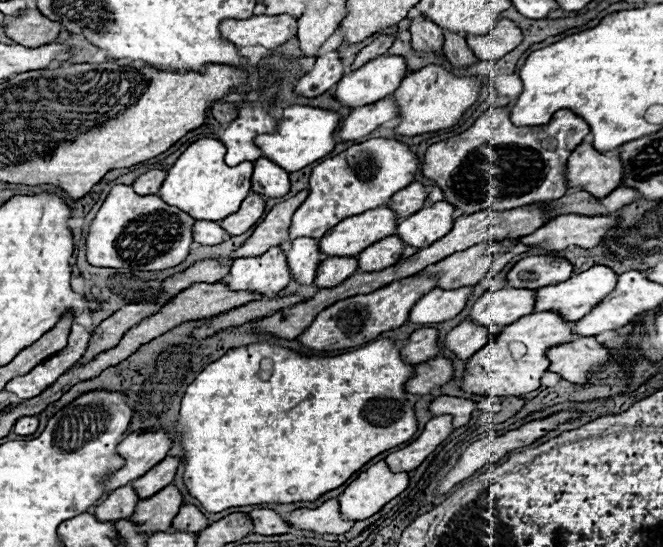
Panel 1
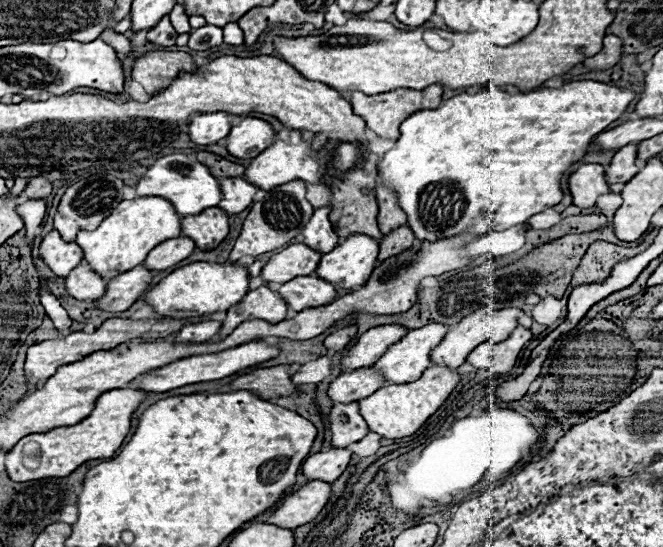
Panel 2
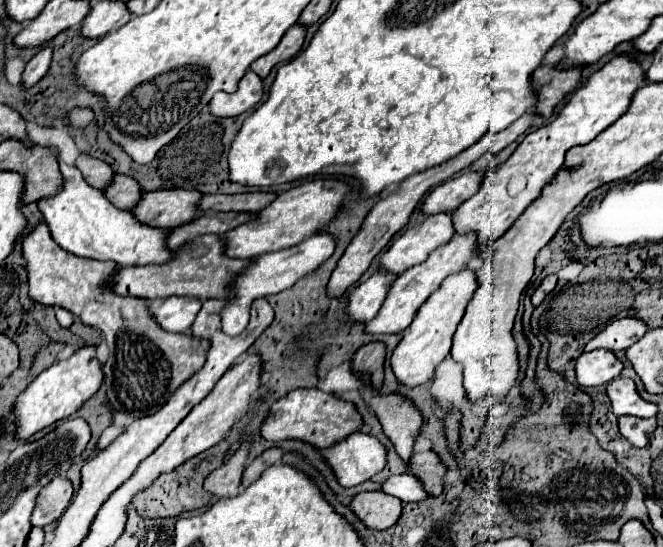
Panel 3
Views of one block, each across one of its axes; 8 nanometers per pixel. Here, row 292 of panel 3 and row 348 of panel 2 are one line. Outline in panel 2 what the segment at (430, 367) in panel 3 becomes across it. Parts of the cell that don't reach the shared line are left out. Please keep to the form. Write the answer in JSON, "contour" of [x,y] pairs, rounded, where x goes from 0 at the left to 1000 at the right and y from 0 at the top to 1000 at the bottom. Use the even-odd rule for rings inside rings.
{"contour":[[[727,563],[718,567],[712,574],[706,574],[700,585],[694,585],[688,596],[682,596],[673,614],[664,622],[664,629],[658,636],[652,636],[649,644],[649,658],[652,665],[670,665],[673,673],[691,673],[694,665],[700,665],[703,651],[727,625],[736,622],[748,622],[757,625],[769,614],[769,607],[778,600],[778,581],[781,581],[784,567],[781,563],[760,563],[760,567],[745,567],[745,563]]]}

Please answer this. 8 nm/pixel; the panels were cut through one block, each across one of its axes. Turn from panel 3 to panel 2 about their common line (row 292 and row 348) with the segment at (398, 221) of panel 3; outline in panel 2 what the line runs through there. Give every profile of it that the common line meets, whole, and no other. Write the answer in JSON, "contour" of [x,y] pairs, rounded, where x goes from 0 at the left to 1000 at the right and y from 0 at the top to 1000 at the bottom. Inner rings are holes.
{"contour":[[[537,592],[522,596],[522,600],[513,600],[513,603],[507,603],[504,611],[492,614],[489,633],[492,633],[492,636],[501,636],[501,640],[516,640],[516,636],[537,614],[537,607],[540,607],[540,596],[537,596]]]}

